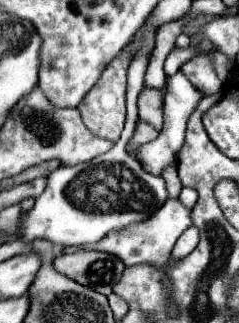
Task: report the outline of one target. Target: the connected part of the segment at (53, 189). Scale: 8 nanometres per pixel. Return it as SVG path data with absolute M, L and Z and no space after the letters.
M147 30L143 37L143 47L135 54L129 68L129 88L127 88L127 120L121 138L115 146L77 166L59 166L47 176L47 186L43 194L37 198L35 206L27 212L21 212L17 234L25 242L33 242L37 238L49 240L57 246L81 246L89 242L97 242L109 230L119 230L129 222L145 220L161 202L167 200L165 180L161 176L153 176L143 170L143 166L127 152L127 144L133 136L137 116L137 96L143 88L143 74L149 62L147 55L154 48L154 33Z

